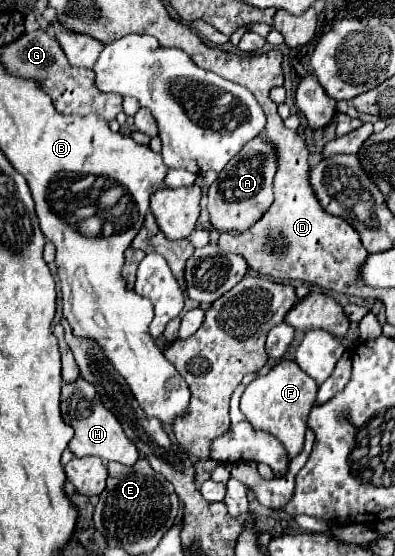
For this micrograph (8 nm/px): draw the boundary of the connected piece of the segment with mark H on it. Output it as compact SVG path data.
M78 377L74 383L62 383L60 411L62 411L62 419L74 427L74 437L68 445L68 449L74 453L74 457L96 455L106 463L118 461L122 465L132 465L138 461L136 445L126 437L118 419L102 405L92 383L84 381L82 377Z

